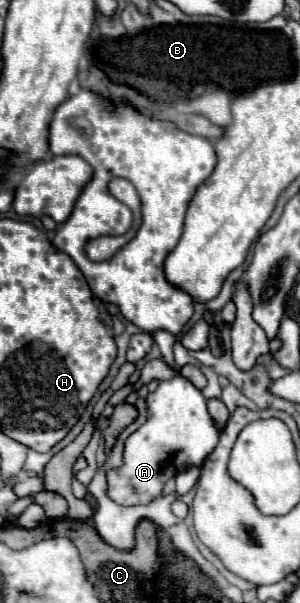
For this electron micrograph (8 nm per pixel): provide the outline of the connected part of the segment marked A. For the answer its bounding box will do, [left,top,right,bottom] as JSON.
[107,332,221,506]

